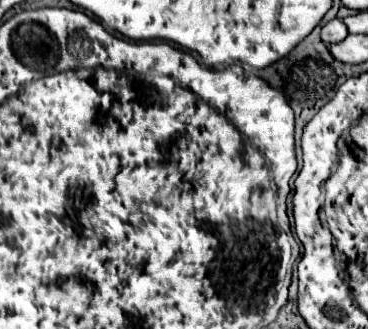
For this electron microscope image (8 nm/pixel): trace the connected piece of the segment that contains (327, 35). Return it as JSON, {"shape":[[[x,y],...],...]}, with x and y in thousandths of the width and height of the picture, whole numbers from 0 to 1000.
{"shape":[[[910,55],[899,67],[889,67],[878,85],[872,85],[872,122],[883,134],[921,134],[943,116],[943,79],[932,79],[932,61]]]}

